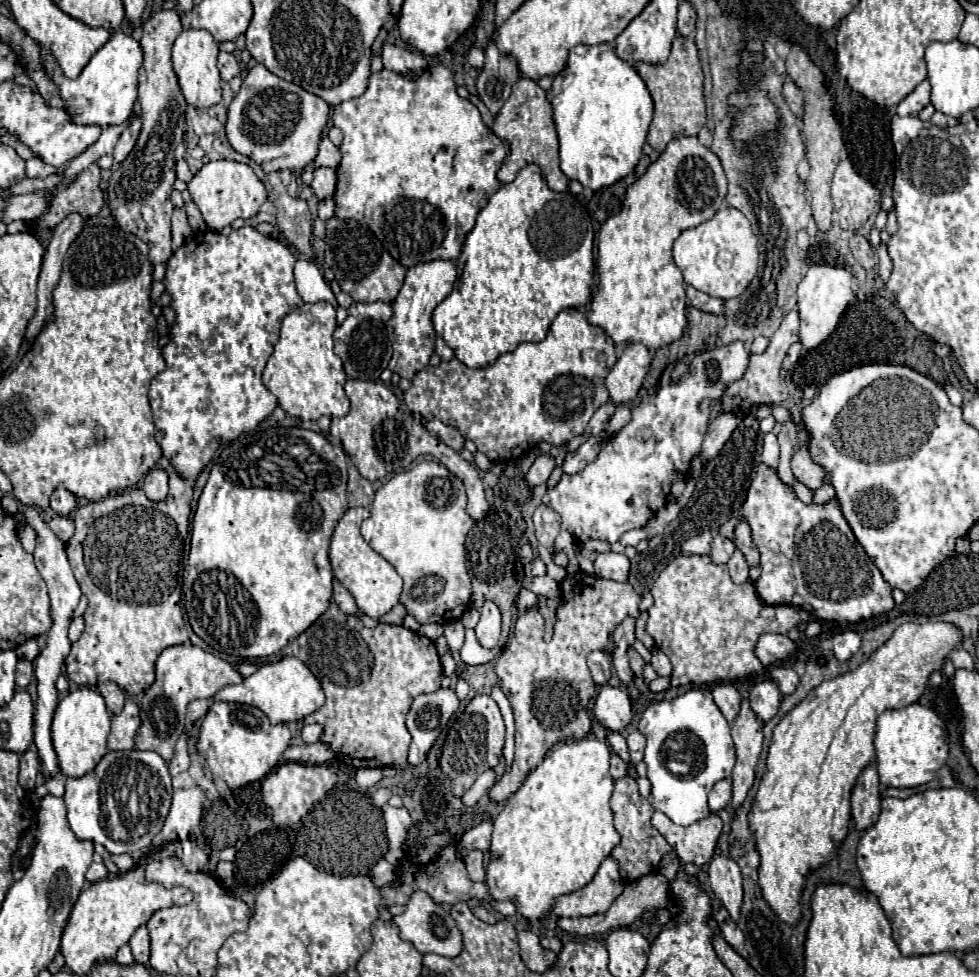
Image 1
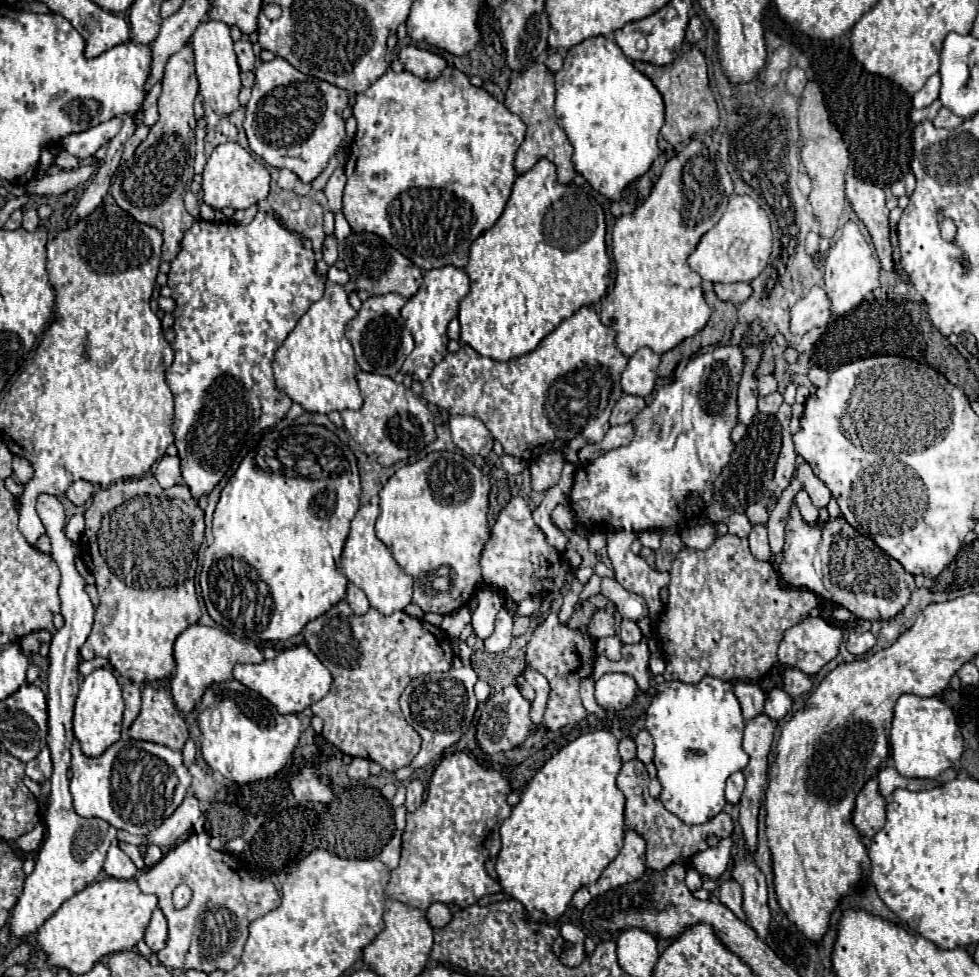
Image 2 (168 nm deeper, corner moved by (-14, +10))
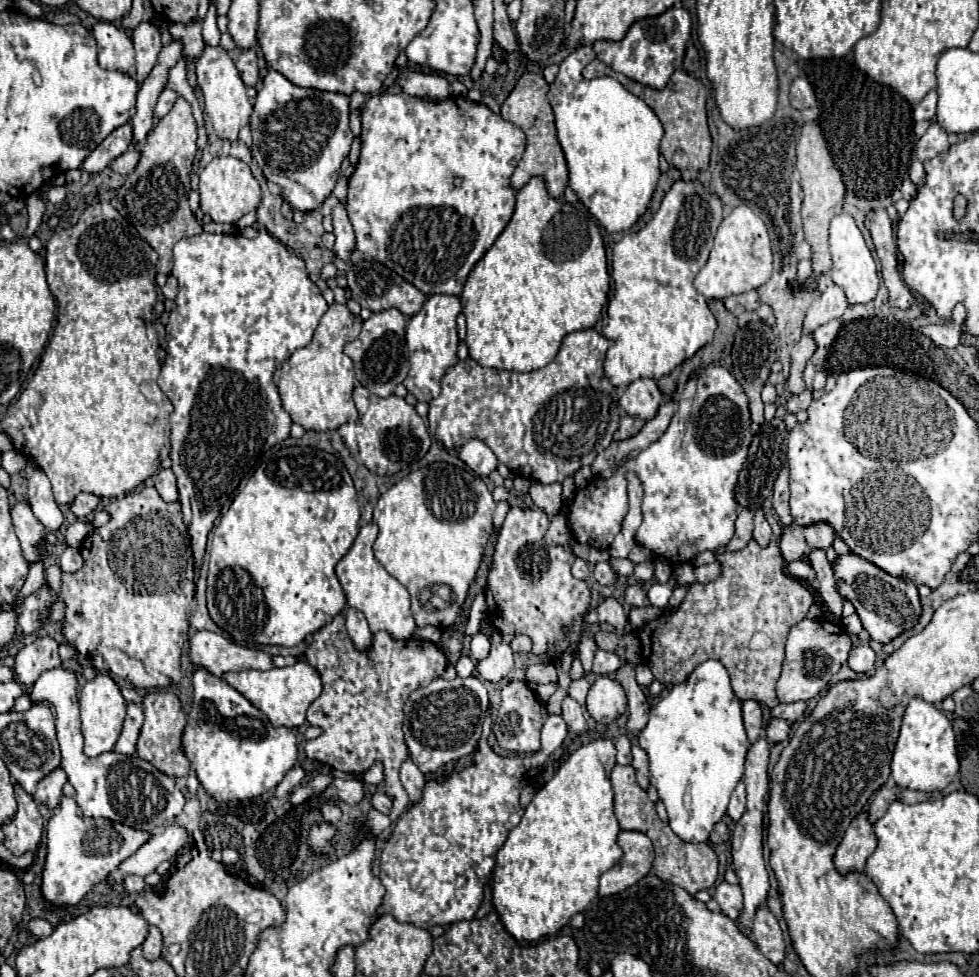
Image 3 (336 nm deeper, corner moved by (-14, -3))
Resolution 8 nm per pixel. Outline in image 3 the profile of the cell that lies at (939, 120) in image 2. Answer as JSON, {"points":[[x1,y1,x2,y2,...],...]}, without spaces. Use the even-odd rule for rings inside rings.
{"points":[[934,121,930,125,930,129,926,131,926,135,916,143,916,151,914,155,924,161,924,159,930,159,942,151,948,151,950,147,950,139,948,139,948,131,938,123]]}

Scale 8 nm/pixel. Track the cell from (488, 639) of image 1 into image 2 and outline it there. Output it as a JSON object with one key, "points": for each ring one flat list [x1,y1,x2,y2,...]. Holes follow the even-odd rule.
{"points":[[502,608,496,616,496,630,488,640,484,640,484,648,486,652,498,654,504,652,510,646,510,642,512,642,512,616,508,614,506,608]]}

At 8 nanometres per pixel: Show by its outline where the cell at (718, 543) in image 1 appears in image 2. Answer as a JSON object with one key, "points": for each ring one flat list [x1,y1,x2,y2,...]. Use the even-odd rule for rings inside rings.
{"points":[[732,514,732,516,726,520,726,524,728,524,728,532,730,532,730,534,736,534,736,536,740,536,740,538,746,538,746,536,750,534,750,530,752,530,752,524,750,524,750,520,746,518,746,514]]}

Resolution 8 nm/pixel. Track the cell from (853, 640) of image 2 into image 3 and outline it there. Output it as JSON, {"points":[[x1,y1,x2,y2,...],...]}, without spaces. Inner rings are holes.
{"points":[[856,645,850,649,848,665,856,673,866,673,874,667,874,659,876,659,876,653,872,651,870,645]]}

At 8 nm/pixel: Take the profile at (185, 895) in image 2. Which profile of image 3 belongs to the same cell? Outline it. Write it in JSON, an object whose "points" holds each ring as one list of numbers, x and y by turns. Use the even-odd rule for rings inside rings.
{"points":[[150,925,150,929,148,929,148,937,146,937,146,941,142,943,144,957,146,957,148,961,158,959,158,957,162,955,162,947,164,947,164,937,162,937,162,933,158,931,158,927]]}

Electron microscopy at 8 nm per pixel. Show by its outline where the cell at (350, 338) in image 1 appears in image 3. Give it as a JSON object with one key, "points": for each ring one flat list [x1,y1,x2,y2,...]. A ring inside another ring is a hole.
{"points":[[386,309,380,313,372,313,372,317,364,321,364,327,362,327,358,339,350,341,344,351,354,361,356,379,368,391,372,391,380,397,392,395,396,385,400,385,408,373,408,361,402,361,404,353,406,353,404,315,398,309]]}

